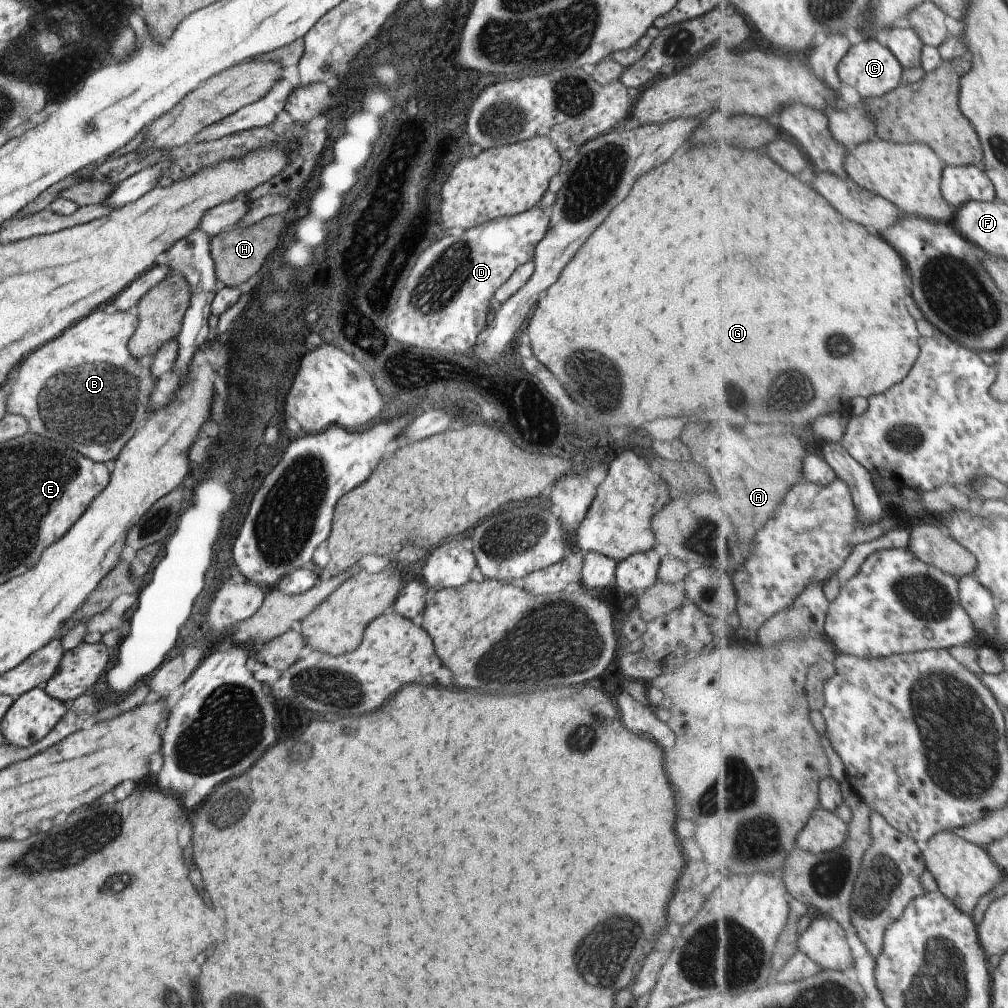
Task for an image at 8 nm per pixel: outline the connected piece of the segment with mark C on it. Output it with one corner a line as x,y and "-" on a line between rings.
863,40
859,44
852,45
847,56
839,64
838,73
843,83
848,84
864,98
885,96
891,90
899,87
903,78
903,65
900,59
893,54
888,45
877,40

